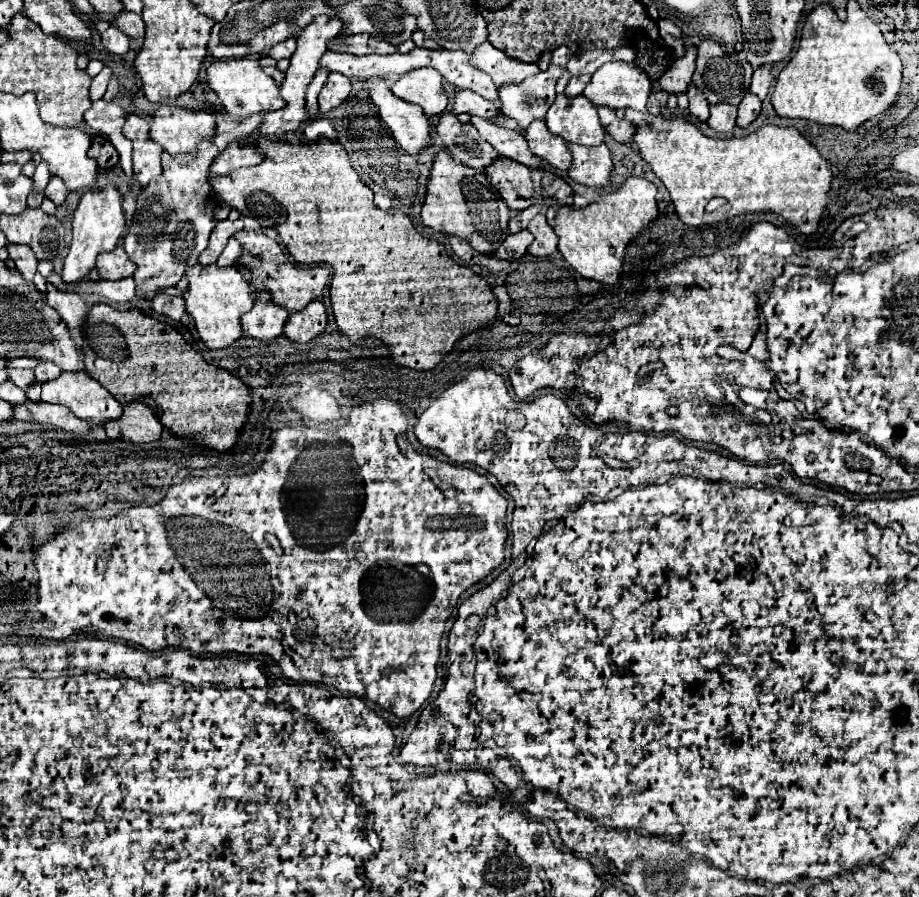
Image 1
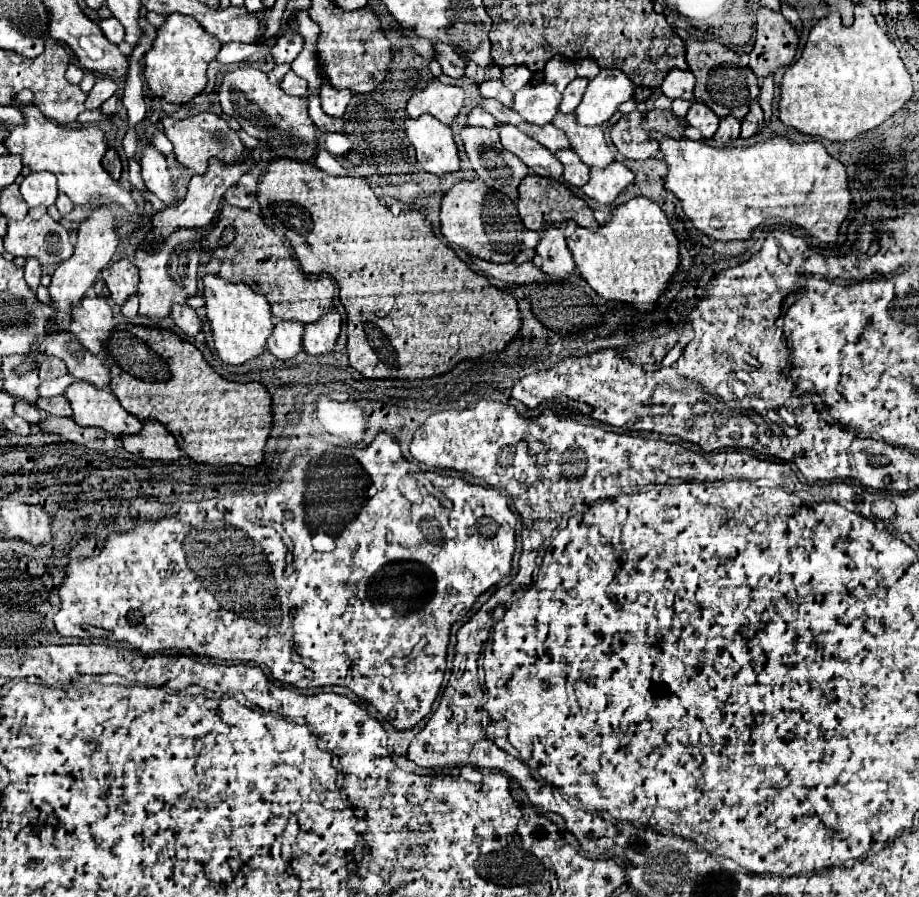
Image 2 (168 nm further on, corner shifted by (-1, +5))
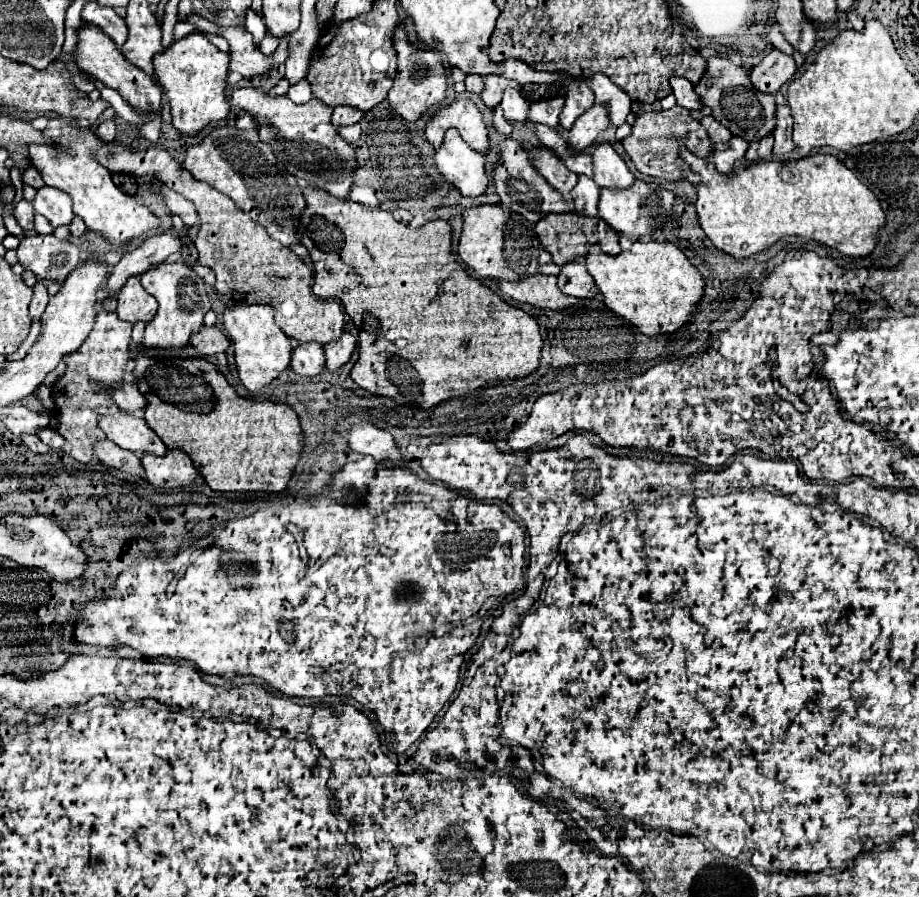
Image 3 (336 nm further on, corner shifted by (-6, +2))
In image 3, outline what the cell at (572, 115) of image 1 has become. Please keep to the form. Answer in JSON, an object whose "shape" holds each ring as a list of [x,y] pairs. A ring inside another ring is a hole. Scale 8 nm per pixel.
{"shape":[[[598,143],[594,157],[594,181],[598,187],[610,187],[610,189],[624,189],[634,183],[634,175],[628,171],[626,161],[614,151],[608,143]]]}

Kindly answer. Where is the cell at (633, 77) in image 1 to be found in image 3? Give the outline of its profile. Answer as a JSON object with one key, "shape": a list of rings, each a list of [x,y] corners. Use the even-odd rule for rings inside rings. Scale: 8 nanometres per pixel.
{"shape":[[[606,103],[594,105],[594,107],[590,107],[590,111],[582,113],[582,115],[576,119],[574,127],[572,127],[570,133],[568,133],[568,145],[570,145],[574,151],[580,151],[580,149],[592,145],[606,127],[610,127],[608,105],[606,105]]]}

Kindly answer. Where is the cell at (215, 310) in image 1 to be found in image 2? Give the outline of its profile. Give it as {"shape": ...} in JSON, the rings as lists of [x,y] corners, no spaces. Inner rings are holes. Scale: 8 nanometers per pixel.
{"shape":[[[207,274],[203,278],[205,284],[205,312],[207,322],[213,330],[213,342],[219,352],[219,358],[225,364],[241,366],[249,360],[261,356],[267,348],[267,338],[275,328],[275,320],[271,314],[271,306],[265,296],[255,294],[245,284],[231,284],[219,276]]]}

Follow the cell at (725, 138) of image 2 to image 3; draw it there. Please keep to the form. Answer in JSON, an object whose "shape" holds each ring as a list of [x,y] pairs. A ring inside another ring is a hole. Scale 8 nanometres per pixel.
{"shape":[[[732,137],[728,143],[716,143],[714,145],[714,155],[710,161],[720,169],[720,171],[730,171],[736,167],[738,161],[744,159],[744,153],[748,149],[746,139],[742,137]]]}

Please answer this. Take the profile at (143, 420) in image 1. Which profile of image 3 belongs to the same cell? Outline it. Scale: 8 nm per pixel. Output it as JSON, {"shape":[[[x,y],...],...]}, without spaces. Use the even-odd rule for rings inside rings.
{"shape":[[[168,449],[166,455],[162,457],[142,455],[142,467],[146,471],[146,479],[154,487],[164,487],[164,489],[190,485],[198,475],[188,455],[180,449]]]}

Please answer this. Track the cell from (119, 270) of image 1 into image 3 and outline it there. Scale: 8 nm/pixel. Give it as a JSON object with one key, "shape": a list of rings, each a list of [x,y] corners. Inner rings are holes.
{"shape":[[[130,277],[126,281],[126,287],[122,287],[122,291],[118,293],[118,317],[122,321],[128,323],[136,323],[136,321],[150,321],[154,317],[158,309],[156,299],[146,293],[146,289],[140,285],[138,277]]]}

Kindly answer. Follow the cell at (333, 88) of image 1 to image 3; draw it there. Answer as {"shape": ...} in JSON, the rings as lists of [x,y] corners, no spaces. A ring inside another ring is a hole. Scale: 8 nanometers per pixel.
{"shape":[[[342,105],[342,107],[334,107],[334,111],[332,111],[332,125],[334,127],[340,127],[340,125],[354,125],[354,123],[358,123],[360,119],[362,119],[362,111],[358,111],[356,107],[346,107],[346,105]]]}

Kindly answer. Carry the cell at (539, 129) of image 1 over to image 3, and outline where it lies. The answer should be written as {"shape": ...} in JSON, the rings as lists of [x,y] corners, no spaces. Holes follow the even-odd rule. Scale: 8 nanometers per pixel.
{"shape":[[[580,175],[576,187],[570,191],[570,197],[574,199],[574,209],[582,215],[588,217],[596,217],[598,213],[598,195],[600,195],[600,187],[590,179]]]}

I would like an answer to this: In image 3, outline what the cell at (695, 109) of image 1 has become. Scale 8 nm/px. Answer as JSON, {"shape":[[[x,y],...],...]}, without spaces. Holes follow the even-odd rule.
{"shape":[[[702,117],[700,119],[700,123],[702,123],[702,127],[708,131],[708,135],[710,135],[710,141],[712,143],[718,143],[718,141],[730,141],[730,137],[732,137],[732,133],[726,129],[726,127],[722,127],[714,117]]]}

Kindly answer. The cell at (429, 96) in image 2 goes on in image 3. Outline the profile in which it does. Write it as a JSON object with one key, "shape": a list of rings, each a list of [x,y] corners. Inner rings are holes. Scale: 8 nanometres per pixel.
{"shape":[[[456,99],[446,107],[438,107],[436,113],[428,119],[424,127],[424,135],[432,145],[438,147],[448,127],[456,127],[462,139],[478,153],[486,153],[490,149],[488,131],[482,121],[482,115],[470,99]]]}

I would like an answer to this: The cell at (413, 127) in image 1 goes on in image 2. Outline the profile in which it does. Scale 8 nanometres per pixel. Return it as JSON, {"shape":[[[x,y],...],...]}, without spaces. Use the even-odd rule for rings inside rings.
{"shape":[[[421,116],[417,120],[407,118],[407,138],[417,150],[417,162],[435,176],[445,176],[461,168],[457,144],[449,126],[441,124],[433,116]]]}

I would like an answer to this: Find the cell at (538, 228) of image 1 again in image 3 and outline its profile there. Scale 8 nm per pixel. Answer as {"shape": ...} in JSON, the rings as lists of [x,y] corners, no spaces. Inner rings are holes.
{"shape":[[[582,261],[562,265],[562,271],[558,275],[558,287],[566,295],[574,297],[594,297],[598,293],[598,287],[594,285],[594,279],[588,275]]]}

